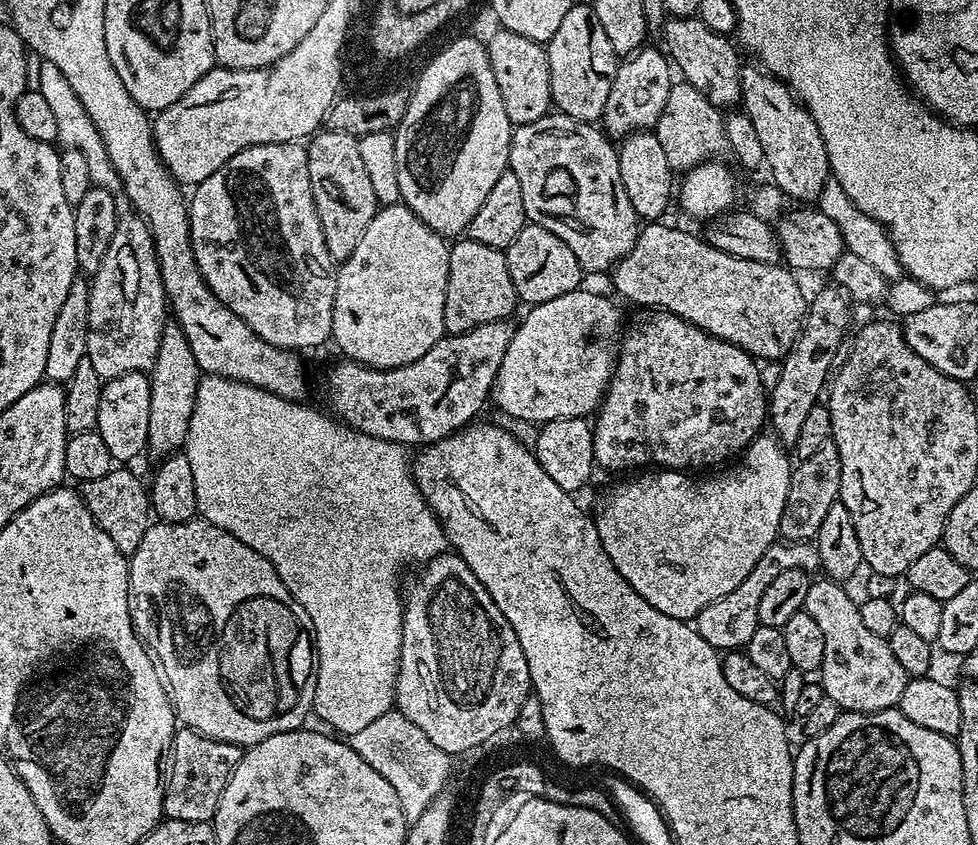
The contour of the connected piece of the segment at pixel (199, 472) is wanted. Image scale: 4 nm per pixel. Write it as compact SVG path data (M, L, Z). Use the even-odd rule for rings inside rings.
M205 375L198 386L198 394L194 402L194 414L190 422L190 430L188 431L188 443L186 445L186 455L190 462L190 474L194 474L194 494L196 495L196 510L203 519L209 520L214 526L218 526L222 530L226 530L230 534L234 534L234 538L238 538L238 542L246 542L246 546L250 546L250 550L258 550L258 554L262 554L262 558L266 558L266 562L270 562L270 566L274 566L274 570L278 574L278 578L282 578L282 582L286 586L286 590L290 590L290 594L294 598L294 602L298 602L298 606L302 606L302 610L306 610L306 614L312 623L314 633L314 687L316 693L312 699L312 706L315 715L320 715L332 729L340 734L351 734L358 730L363 730L365 726L370 725L374 719L382 717L394 708L394 685L396 683L396 665L400 663L400 642L402 638L402 622L404 621L404 605L402 603L402 592L396 587L400 584L400 563L407 556L413 556L419 562L427 562L433 560L435 556L445 555L446 549L449 547L448 536L444 533L444 528L440 524L435 512L424 500L424 496L418 490L415 480L412 478L410 471L409 457L404 457L406 452L405 445L393 444L391 440L383 440L382 438L374 438L368 436L364 432L358 432L355 428L349 428L347 424L339 419L333 418L331 415L323 416L320 412L315 412L312 408L306 408L306 404L295 402L292 400L284 400L281 396L276 396L272 392L267 392L264 388L255 388L249 384L243 384L237 380L228 380L224 376Z

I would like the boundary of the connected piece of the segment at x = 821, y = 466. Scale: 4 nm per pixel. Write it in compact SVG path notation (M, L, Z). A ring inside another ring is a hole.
M828 441L826 446L810 458L799 461L792 469L790 490L787 491L786 502L780 519L779 539L784 542L815 541L822 521L830 506L837 503L841 484L841 459L835 444Z

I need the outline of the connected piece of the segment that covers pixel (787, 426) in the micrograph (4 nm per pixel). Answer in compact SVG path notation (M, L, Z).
M835 286L827 287L816 297L814 295L811 297L800 338L784 357L778 384L774 386L766 400L766 420L770 425L771 435L788 450L795 449L798 433L802 431L805 419L810 415L810 406L821 403L830 380L830 373L837 363L836 351L844 340L844 331L852 324L849 297Z

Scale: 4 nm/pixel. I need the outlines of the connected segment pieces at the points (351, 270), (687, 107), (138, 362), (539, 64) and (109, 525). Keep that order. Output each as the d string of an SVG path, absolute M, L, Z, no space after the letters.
M403 202L381 207L377 211L376 217L370 222L370 226L366 226L366 234L362 234L362 242L358 242L358 246L354 248L354 254L348 260L343 261L341 268L344 269L339 269L336 277L331 339L334 344L336 340L337 346L340 347L339 355L349 360L355 360L357 364L362 364L365 368L397 368L422 358L422 354L426 354L426 350L430 350L430 346L437 344L446 334L444 307L446 306L446 282L448 281L448 249L449 245L446 243L445 237L430 230Z
M687 81L673 83L666 106L655 126L655 134L666 155L666 160L674 170L686 172L689 168L715 159L727 147L723 123L717 114L718 110Z
M121 215L116 222L114 238L110 238L110 250L102 258L102 266L91 277L90 287L90 330L86 338L87 359L94 370L98 370L100 379L107 382L127 372L147 373L154 366L160 339L164 333L166 317L166 297L164 283L160 273L160 263L156 257L156 239L143 216Z
M496 30L489 40L486 40L486 49L488 52L488 58L490 60L490 70L494 72L494 78L498 82L500 87L500 93L502 94L502 102L506 106L506 114L510 118L510 122L514 126L522 124L529 124L530 122L538 122L538 118L549 115L550 109L553 107L552 103L552 91L550 90L550 66L548 65L548 54L545 45L538 40L530 40L528 38L522 38L520 34L514 34L513 32L506 32L503 30Z
M117 466L110 474L106 474L106 478L85 480L78 488L94 522L98 522L106 538L110 538L110 542L114 542L114 546L118 546L118 550L126 558L132 557L138 550L138 542L142 542L142 534L146 534L153 515L150 492L145 481L143 484L128 468L131 467Z

